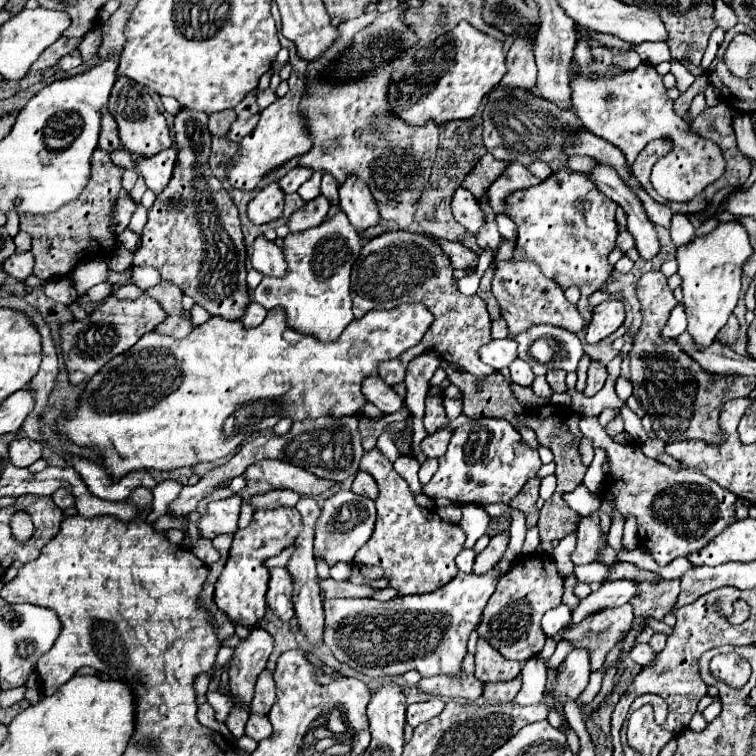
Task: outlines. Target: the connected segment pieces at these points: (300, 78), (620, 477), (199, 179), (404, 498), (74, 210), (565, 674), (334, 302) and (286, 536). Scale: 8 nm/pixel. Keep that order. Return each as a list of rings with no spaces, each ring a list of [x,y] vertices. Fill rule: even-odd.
[[[272,2],[271,14],[276,21],[278,28],[278,36],[280,44],[289,51],[289,60],[293,64],[293,72],[289,78],[289,92],[283,98],[277,98],[271,106],[267,106],[261,112],[259,124],[253,130],[251,136],[245,136],[241,140],[241,152],[239,156],[235,156],[233,160],[229,160],[229,168],[227,168],[227,176],[229,182],[235,188],[243,188],[243,190],[253,190],[257,188],[257,184],[261,182],[261,178],[265,174],[269,174],[273,168],[281,166],[283,162],[287,162],[293,156],[301,156],[305,152],[309,152],[309,148],[313,146],[313,140],[309,140],[309,128],[305,128],[305,118],[299,112],[299,104],[301,104],[301,96],[305,96],[305,88],[307,88],[307,80],[305,80],[305,72],[309,64],[301,64],[301,58],[297,56],[297,50],[293,42],[285,38],[280,30],[280,13],[275,2]]]
[[[597,416],[581,417],[579,428],[584,437],[593,441],[593,448],[603,448],[607,452],[609,460],[609,474],[605,480],[611,482],[605,482],[599,510],[607,512],[609,518],[613,518],[613,510],[617,510],[623,518],[635,516],[641,546],[653,554],[659,566],[669,564],[677,556],[699,552],[717,534],[735,522],[737,496],[721,488],[717,482],[707,480],[703,472],[697,472],[695,468],[675,472],[669,466],[647,458],[641,452],[639,442],[617,444],[601,426]],[[607,494],[611,494],[613,500],[609,500]]]
[[[183,108],[175,116],[173,130],[179,148],[177,166],[165,192],[147,212],[143,240],[133,252],[133,264],[157,268],[163,280],[177,284],[211,316],[239,320],[251,302],[245,284],[245,246],[237,208],[207,166],[211,152],[207,116]]]
[[[369,450],[361,458],[361,470],[369,472],[379,484],[377,504],[377,528],[357,556],[353,564],[363,566],[379,566],[385,570],[389,586],[399,592],[399,596],[407,594],[427,594],[441,588],[441,584],[449,584],[453,576],[457,576],[459,568],[455,564],[455,556],[463,550],[465,532],[459,524],[451,524],[441,520],[441,516],[433,510],[421,508],[415,502],[405,478],[401,478],[393,464],[377,450]]]
[[[97,148],[91,158],[91,180],[81,196],[45,216],[21,216],[21,230],[31,234],[31,252],[35,257],[33,274],[39,280],[53,280],[67,276],[83,258],[109,258],[117,250],[117,236],[111,230],[117,194],[121,190],[121,168],[115,166],[107,152]]]
[[[575,648],[563,662],[563,666],[557,670],[557,680],[553,688],[553,696],[559,702],[565,702],[567,696],[577,700],[579,694],[589,684],[591,668],[589,668],[589,650],[587,648]]]
[[[343,210],[327,216],[319,226],[305,232],[293,232],[283,240],[283,256],[287,272],[281,280],[265,276],[253,292],[253,302],[271,310],[281,306],[287,310],[287,324],[299,332],[317,336],[323,342],[337,340],[345,324],[355,316],[351,312],[351,266],[361,254],[363,240],[359,232],[349,224]]]
[[[269,508],[257,510],[247,528],[233,534],[233,544],[223,566],[223,572],[215,584],[215,604],[223,610],[229,620],[245,626],[255,626],[265,614],[265,592],[269,584],[269,568],[265,560],[277,556],[287,546],[295,544],[301,532],[301,514],[295,508]]]

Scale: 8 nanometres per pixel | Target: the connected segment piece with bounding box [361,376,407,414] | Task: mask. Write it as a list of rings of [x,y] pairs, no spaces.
[[[379,376],[365,378],[361,388],[365,392],[365,398],[369,402],[373,402],[383,414],[395,414],[395,412],[401,412],[403,408],[407,408],[405,400],[393,388],[389,388]]]

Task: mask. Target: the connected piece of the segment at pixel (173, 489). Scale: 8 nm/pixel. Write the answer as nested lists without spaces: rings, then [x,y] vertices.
[[[163,480],[153,488],[153,512],[147,516],[149,522],[157,520],[159,516],[163,516],[169,508],[169,504],[181,494],[181,486],[185,486],[179,480]]]

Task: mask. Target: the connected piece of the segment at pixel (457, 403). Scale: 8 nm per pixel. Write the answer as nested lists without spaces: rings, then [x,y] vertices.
[[[445,397],[443,404],[446,410],[446,416],[450,421],[457,418],[463,412],[462,398],[450,399]]]

